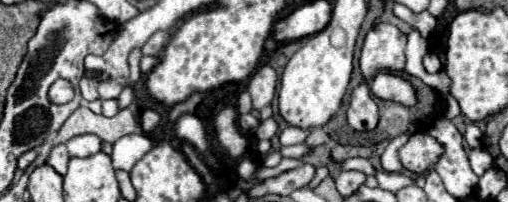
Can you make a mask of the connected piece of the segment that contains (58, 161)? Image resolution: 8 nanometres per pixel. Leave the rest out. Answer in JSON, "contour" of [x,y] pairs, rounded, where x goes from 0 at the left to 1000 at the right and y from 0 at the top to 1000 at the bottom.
{"contour":[[[128,718],[104,728],[100,757],[96,757],[96,787],[93,787],[93,817],[100,817],[112,856],[128,866],[132,856],[132,807],[136,807],[136,757],[132,757]]]}

